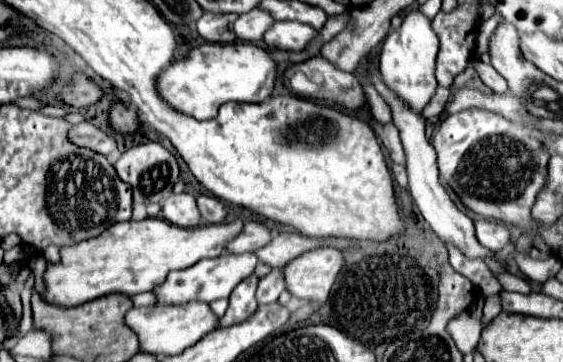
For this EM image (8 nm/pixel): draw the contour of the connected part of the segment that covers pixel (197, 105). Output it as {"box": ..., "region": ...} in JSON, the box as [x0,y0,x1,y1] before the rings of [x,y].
{"box":[159,44,277,120],"region":[[[203,44],[191,50],[191,54],[159,76],[159,94],[179,112],[197,120],[215,118],[217,110],[225,102],[265,102],[277,80],[277,62],[271,54],[255,44]]]}

